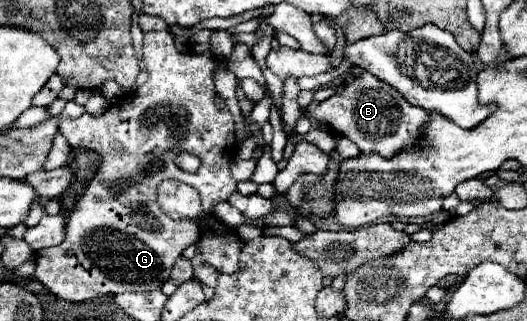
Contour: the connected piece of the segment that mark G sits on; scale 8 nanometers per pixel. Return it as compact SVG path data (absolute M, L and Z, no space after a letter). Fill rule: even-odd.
M169 31L145 33L143 41L143 61L147 67L147 81L135 93L127 95L123 101L111 105L103 115L83 113L79 119L61 119L59 133L75 149L91 150L101 155L101 165L85 195L77 201L75 211L67 217L67 239L35 255L35 277L49 287L53 295L67 301L89 301L101 295L119 295L125 291L143 293L161 289L169 281L171 269L177 257L189 245L199 241L197 221L173 221L157 205L157 185L163 179L179 179L193 185L201 193L205 209L211 211L219 201L227 201L237 189L237 181L231 177L230 163L237 155L238 144L233 115L227 109L215 105L215 85L213 71L219 67L215 53L197 53L193 49L179 51L175 47L175 35ZM181 153L193 153L201 159L197 173L185 173L175 165L175 157Z

